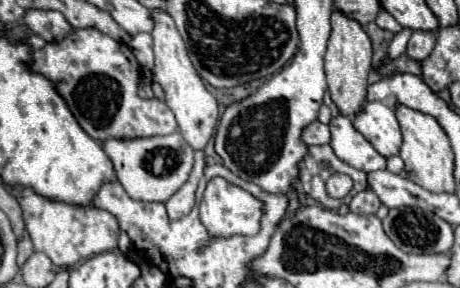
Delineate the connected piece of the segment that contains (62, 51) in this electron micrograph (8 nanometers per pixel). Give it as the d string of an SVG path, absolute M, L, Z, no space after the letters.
M73 30L65 40L45 44L31 54L31 72L43 74L55 84L59 96L67 102L79 126L97 142L109 138L133 140L165 136L177 130L175 116L159 98L145 100L137 94L139 62L129 46L117 42L99 30Z

